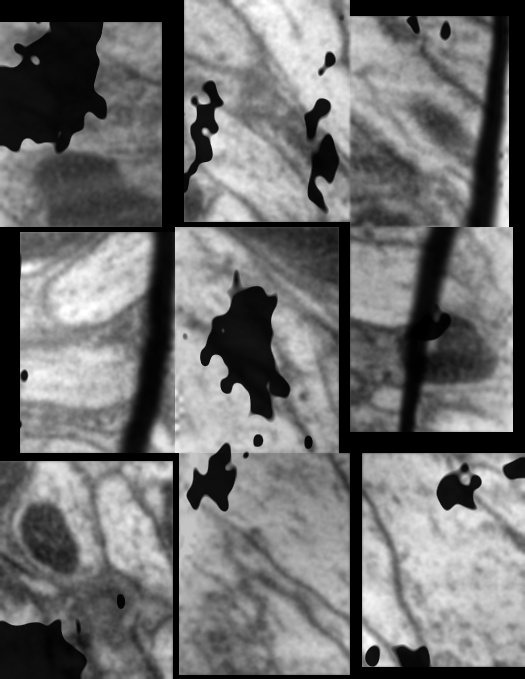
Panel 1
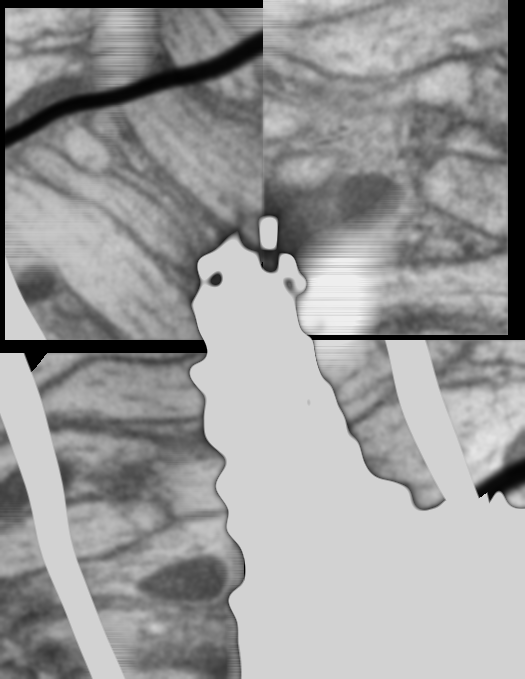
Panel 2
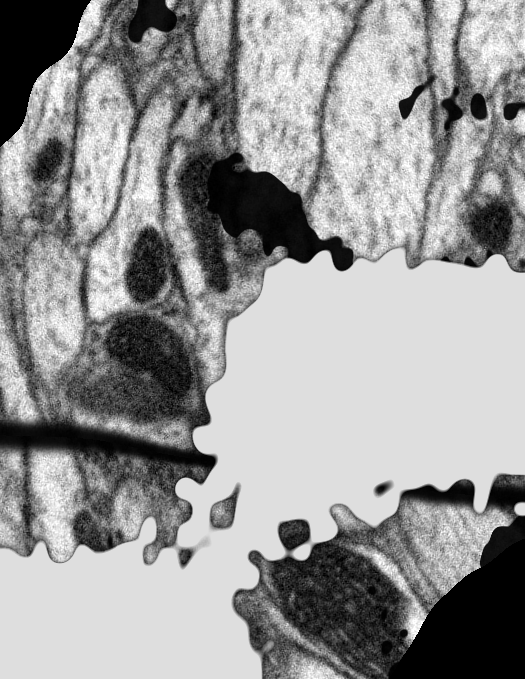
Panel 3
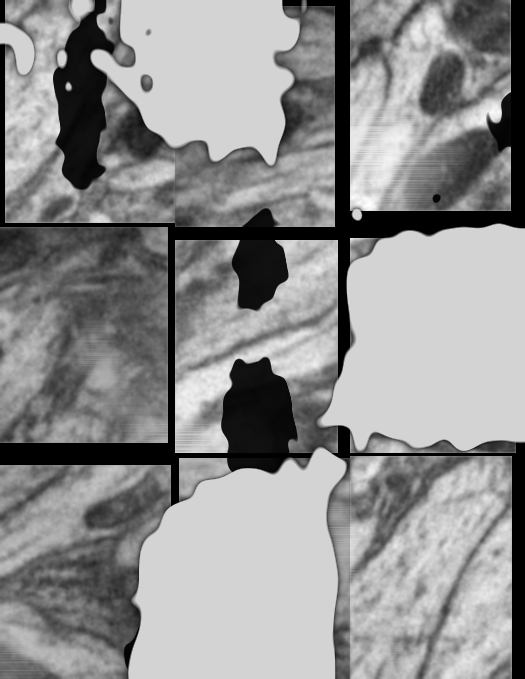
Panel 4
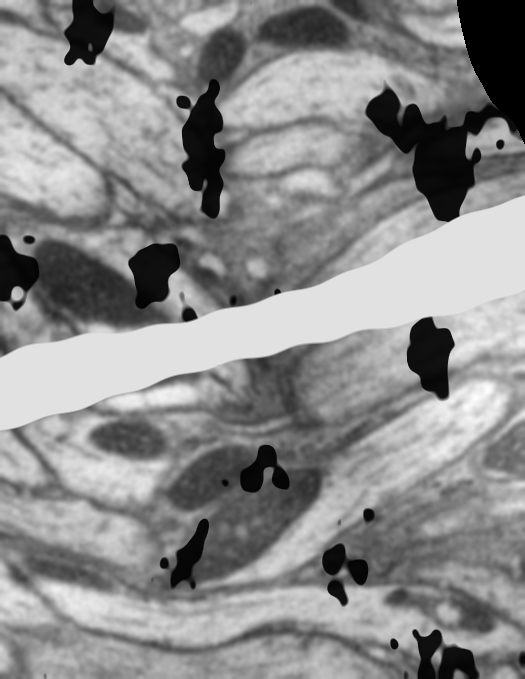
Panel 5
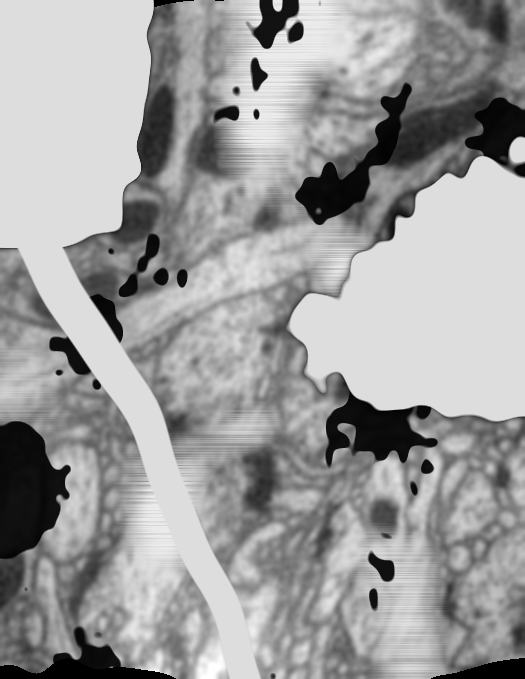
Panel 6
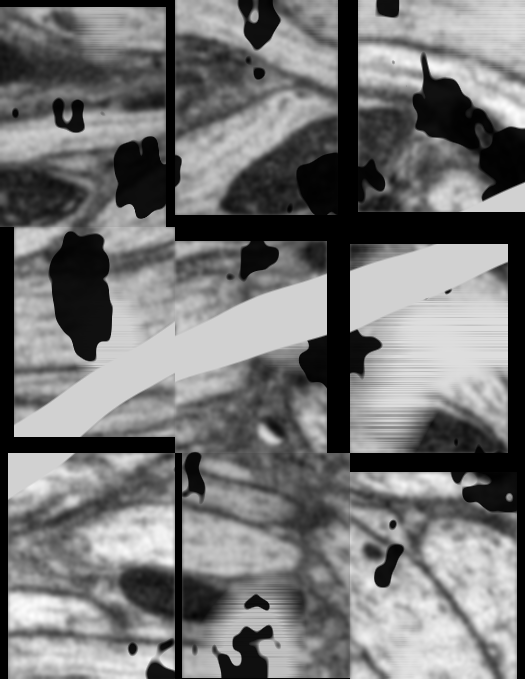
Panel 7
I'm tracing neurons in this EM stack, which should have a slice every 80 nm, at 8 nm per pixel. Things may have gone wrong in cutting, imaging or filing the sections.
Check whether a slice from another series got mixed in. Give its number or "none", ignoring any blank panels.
6

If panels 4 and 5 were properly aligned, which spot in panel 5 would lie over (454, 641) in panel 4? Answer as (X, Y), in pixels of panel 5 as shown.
(38, 86)

